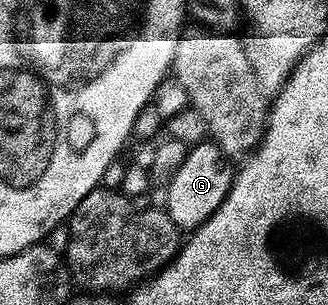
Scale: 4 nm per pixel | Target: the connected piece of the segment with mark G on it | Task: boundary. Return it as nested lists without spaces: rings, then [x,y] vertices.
[[[206,142],[192,145],[183,166],[179,166],[175,178],[171,178],[171,182],[164,189],[164,211],[168,212],[171,222],[175,222],[177,228],[198,228],[200,224],[207,222],[207,218],[211,218],[211,214],[215,214],[215,210],[219,210],[223,198],[227,198],[234,175],[234,165],[229,157],[221,153],[217,144]]]

